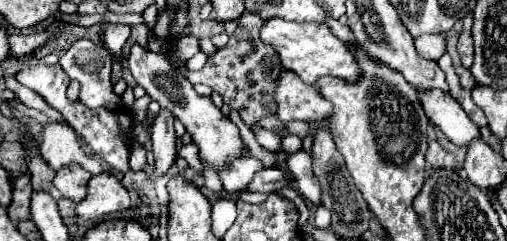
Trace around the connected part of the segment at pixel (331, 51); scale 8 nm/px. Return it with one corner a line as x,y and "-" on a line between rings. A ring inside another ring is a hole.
271,18
263,22
263,28
259,30
259,36
265,44
271,44
275,52
279,52
279,60
285,70
295,72
299,78
303,78
307,84
315,84
321,76
339,76
343,80
357,80
361,74
357,62
353,60
347,46
325,26
325,24
297,24
293,20
283,18

